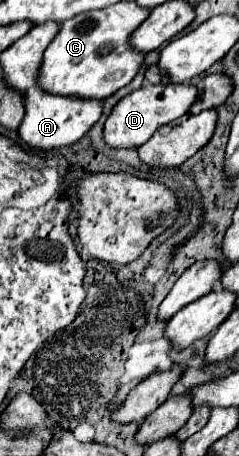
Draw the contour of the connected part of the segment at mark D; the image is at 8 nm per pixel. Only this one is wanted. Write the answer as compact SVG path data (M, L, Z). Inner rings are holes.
M182 83L182 85L144 85L136 91L132 91L130 95L122 97L114 105L112 113L108 115L108 119L104 123L102 137L104 137L106 145L112 149L138 147L138 145L146 143L160 125L166 125L166 123L182 117L184 113L188 113L188 109L196 97L198 97L196 85L186 85L186 83Z

